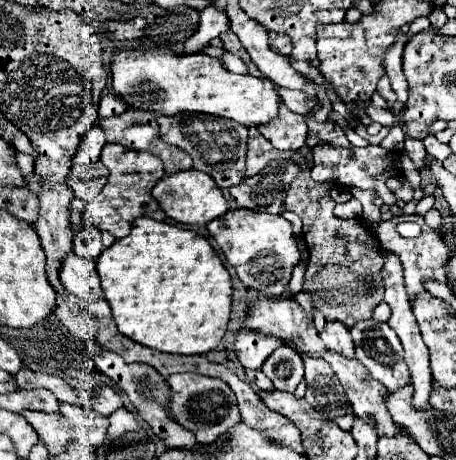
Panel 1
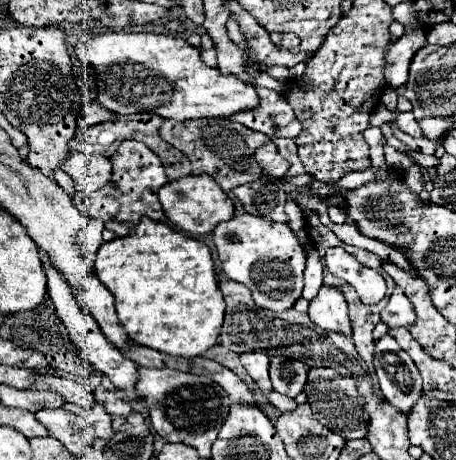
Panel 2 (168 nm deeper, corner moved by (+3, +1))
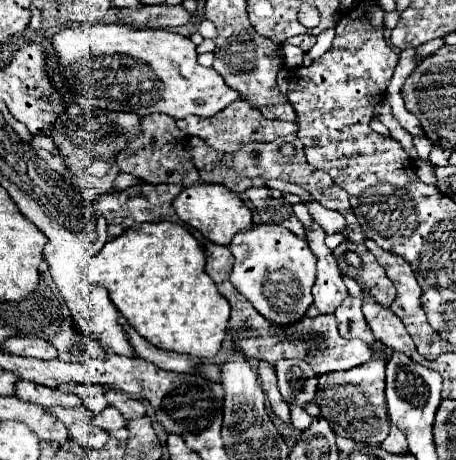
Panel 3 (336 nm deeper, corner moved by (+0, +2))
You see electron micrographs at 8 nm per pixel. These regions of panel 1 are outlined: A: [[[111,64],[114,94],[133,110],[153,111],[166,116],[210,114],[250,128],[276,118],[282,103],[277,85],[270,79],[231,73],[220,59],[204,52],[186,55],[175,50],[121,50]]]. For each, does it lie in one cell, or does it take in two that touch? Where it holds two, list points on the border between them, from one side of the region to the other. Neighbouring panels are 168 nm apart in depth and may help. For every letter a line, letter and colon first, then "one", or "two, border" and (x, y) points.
A: one

